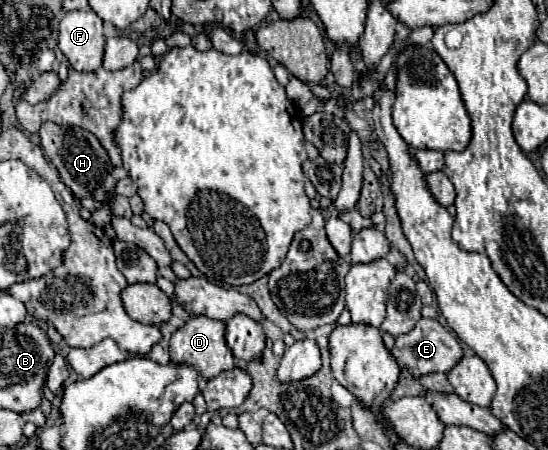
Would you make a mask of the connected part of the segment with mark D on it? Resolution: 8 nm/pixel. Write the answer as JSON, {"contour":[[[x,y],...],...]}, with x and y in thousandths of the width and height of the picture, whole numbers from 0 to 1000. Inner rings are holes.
{"contour":[[[350,704],[332,731],[325,731],[310,753],[310,798],[318,811],[350,811],[372,847],[391,842],[412,820],[427,816],[427,789],[409,753],[412,722],[405,713],[391,713],[380,704]]]}

